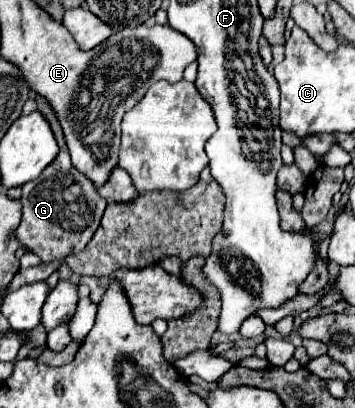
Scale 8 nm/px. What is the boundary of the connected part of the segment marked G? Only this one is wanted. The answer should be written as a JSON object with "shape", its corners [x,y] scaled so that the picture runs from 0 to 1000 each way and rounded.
{"shape":[[[166,370],[149,404],[138,404],[104,444],[82,444],[82,453],[59,463],[65,537],[48,556],[48,581],[70,605],[110,625],[121,645],[172,645],[189,625],[239,610],[279,556],[301,493],[273,473],[262,449],[200,404],[189,370]]]}

